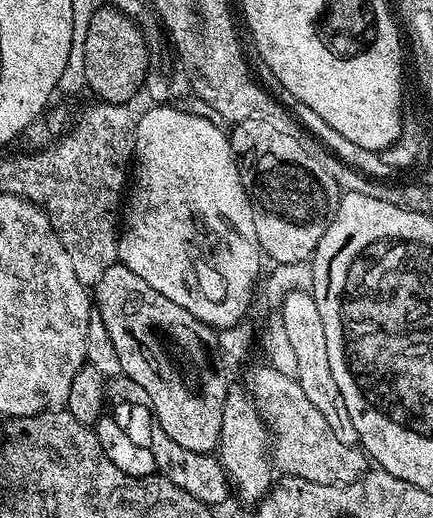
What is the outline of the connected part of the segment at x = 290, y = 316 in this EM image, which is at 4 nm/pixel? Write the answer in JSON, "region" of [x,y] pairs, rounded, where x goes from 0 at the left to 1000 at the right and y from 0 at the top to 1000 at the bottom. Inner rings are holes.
{"region":[[[718,560],[672,562],[644,587],[642,606],[651,612],[661,653],[679,674],[679,691],[688,697],[688,720],[679,730],[697,743],[697,759],[725,780],[725,790],[753,805],[753,815],[771,834],[771,844],[792,855],[824,853],[818,813],[808,813],[808,795],[799,790],[799,774],[790,774],[790,759],[781,751],[781,736],[771,736],[771,718],[762,714],[762,689],[753,683],[753,635],[744,635],[744,610],[734,606],[734,589],[725,581]]]}

